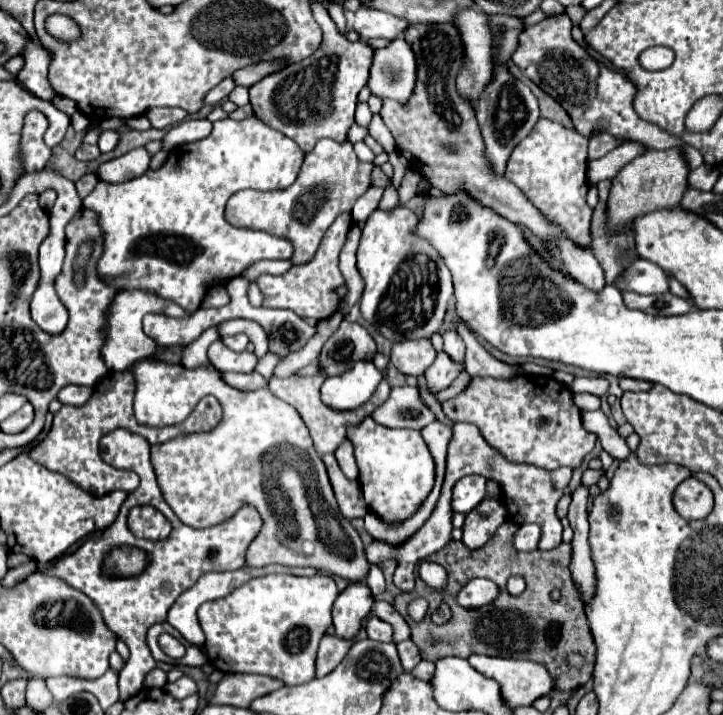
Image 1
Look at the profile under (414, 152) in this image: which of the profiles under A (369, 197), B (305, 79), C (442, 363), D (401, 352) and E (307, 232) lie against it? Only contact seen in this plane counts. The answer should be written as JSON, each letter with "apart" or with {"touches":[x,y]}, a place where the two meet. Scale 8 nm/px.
{"A":"apart","B":"apart","C":"apart","D":"apart","E":"apart"}

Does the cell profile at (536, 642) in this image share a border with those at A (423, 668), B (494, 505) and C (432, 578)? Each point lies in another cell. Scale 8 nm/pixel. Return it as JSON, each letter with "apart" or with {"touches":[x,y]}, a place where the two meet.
{"A":{"touches":[428,660]},"B":{"touches":[485,543]},"C":{"touches":[443,570]}}

